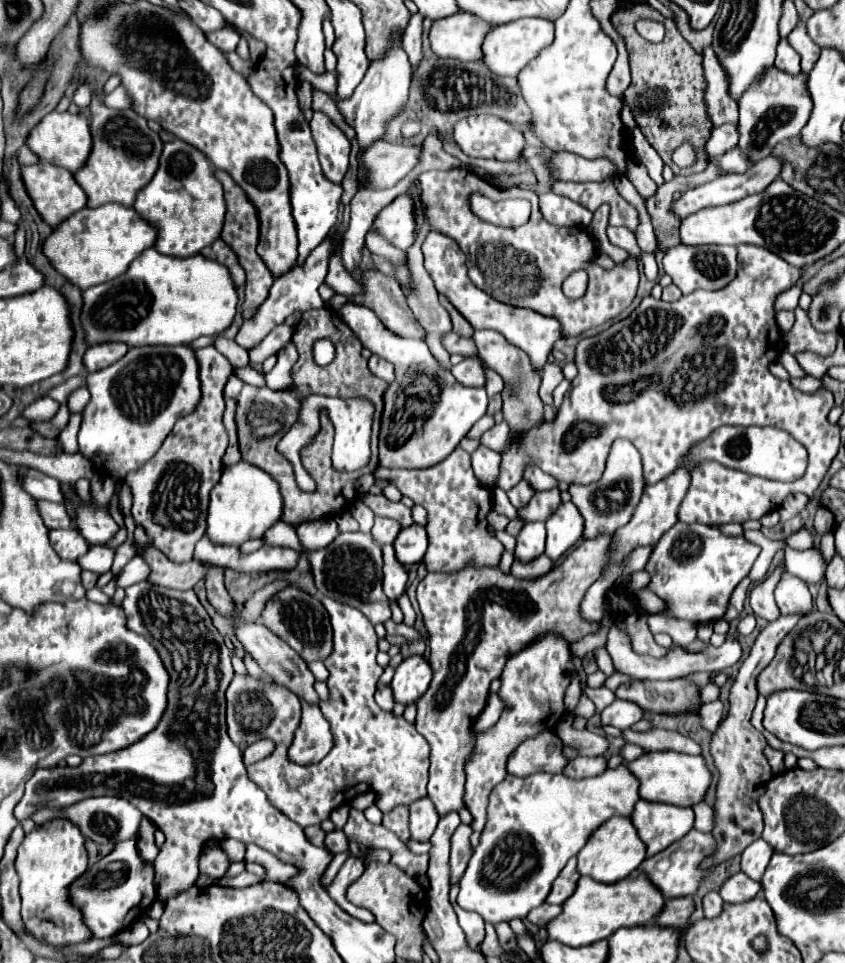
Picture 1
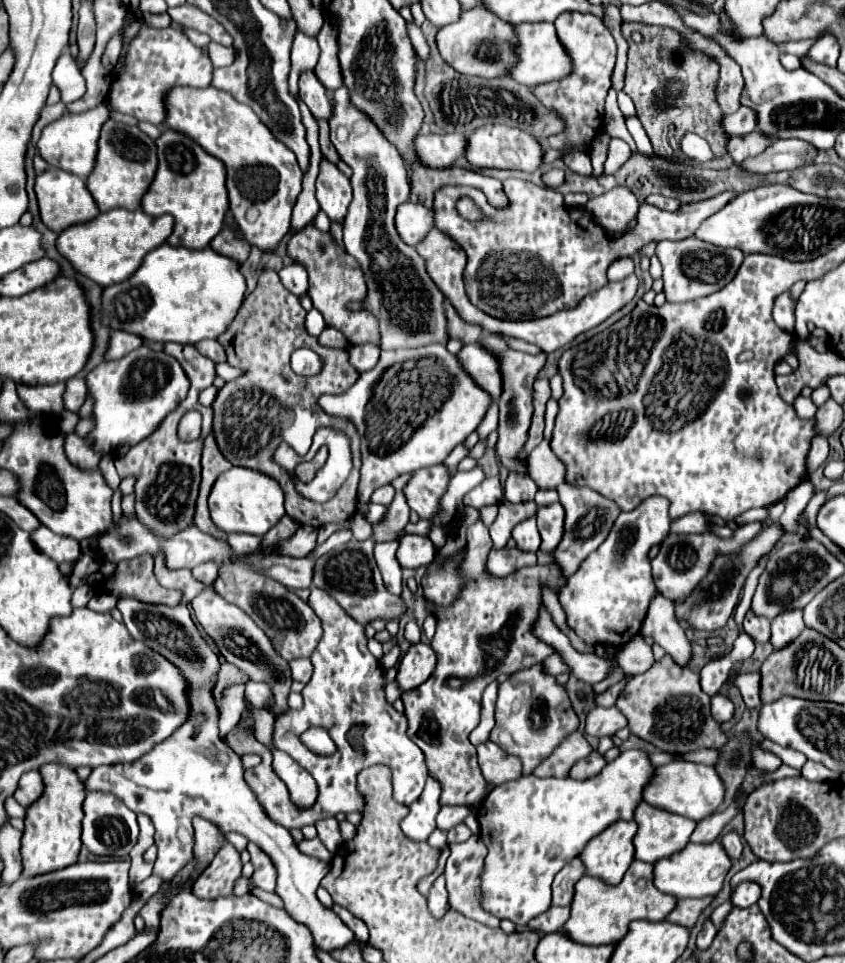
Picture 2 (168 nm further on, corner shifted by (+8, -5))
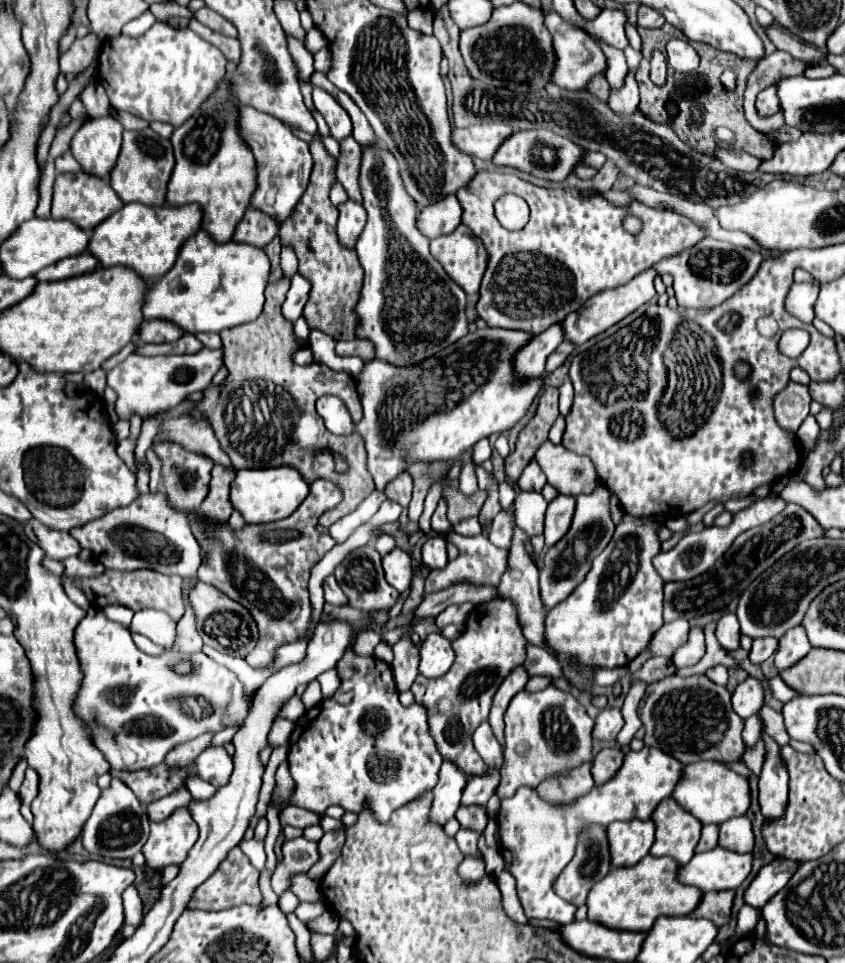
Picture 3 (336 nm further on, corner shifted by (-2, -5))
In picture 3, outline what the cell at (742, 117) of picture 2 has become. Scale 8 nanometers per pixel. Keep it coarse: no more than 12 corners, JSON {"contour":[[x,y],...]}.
{"contour":[[770,85],[756,99],[758,115],[778,113],[776,87]]}

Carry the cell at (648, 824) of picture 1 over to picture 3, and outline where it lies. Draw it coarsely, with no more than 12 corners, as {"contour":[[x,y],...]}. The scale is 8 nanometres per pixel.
{"contour":[[670,797],[652,813],[650,855],[686,865],[702,823]]}

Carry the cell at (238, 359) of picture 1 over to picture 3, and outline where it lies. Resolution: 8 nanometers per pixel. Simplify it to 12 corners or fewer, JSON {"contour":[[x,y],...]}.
{"contour":[[216,333],[196,335],[204,347],[222,349],[222,341]]}

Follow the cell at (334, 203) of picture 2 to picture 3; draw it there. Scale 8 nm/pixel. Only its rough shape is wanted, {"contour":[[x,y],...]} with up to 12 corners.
{"contour":[[358,201],[338,205],[338,239],[354,247],[366,225],[366,211]]}

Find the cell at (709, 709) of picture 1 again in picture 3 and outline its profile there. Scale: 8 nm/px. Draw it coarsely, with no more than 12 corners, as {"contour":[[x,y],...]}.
{"contour":[[742,681],[732,693],[732,709],[748,719],[764,705],[764,683]]}

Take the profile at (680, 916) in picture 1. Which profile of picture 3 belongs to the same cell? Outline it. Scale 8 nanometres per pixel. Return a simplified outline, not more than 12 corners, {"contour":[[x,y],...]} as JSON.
{"contour":[[710,891],[690,917],[722,927],[730,919],[734,891]]}

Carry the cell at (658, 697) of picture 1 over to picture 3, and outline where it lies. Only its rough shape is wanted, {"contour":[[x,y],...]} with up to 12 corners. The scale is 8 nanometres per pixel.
{"contour":[[706,675],[650,683],[644,743],[740,761],[744,721]]}

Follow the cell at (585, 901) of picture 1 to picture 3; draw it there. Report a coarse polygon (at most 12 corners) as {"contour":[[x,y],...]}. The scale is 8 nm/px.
{"contour":[[646,855],[588,893],[588,921],[650,931],[688,915],[702,891],[678,863]]}

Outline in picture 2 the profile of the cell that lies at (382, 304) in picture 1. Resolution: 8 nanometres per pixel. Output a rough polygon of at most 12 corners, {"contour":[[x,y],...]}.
{"contour":[[314,225],[290,237],[306,267],[308,297],[352,345],[378,345],[362,269]]}

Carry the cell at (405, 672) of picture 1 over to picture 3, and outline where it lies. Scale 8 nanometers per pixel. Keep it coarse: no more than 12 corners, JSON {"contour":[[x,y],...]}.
{"contour":[[432,633],[420,645],[420,675],[442,677],[454,663],[452,643]]}

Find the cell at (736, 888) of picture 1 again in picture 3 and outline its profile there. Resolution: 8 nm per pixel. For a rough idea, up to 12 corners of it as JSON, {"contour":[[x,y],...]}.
{"contour":[[788,859],[764,865],[746,889],[756,909],[788,883],[796,867]]}

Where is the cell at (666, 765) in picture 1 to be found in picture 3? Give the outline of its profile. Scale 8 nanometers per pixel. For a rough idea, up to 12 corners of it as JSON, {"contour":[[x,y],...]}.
{"contour":[[718,761],[682,767],[672,799],[704,825],[746,813],[746,777]]}

